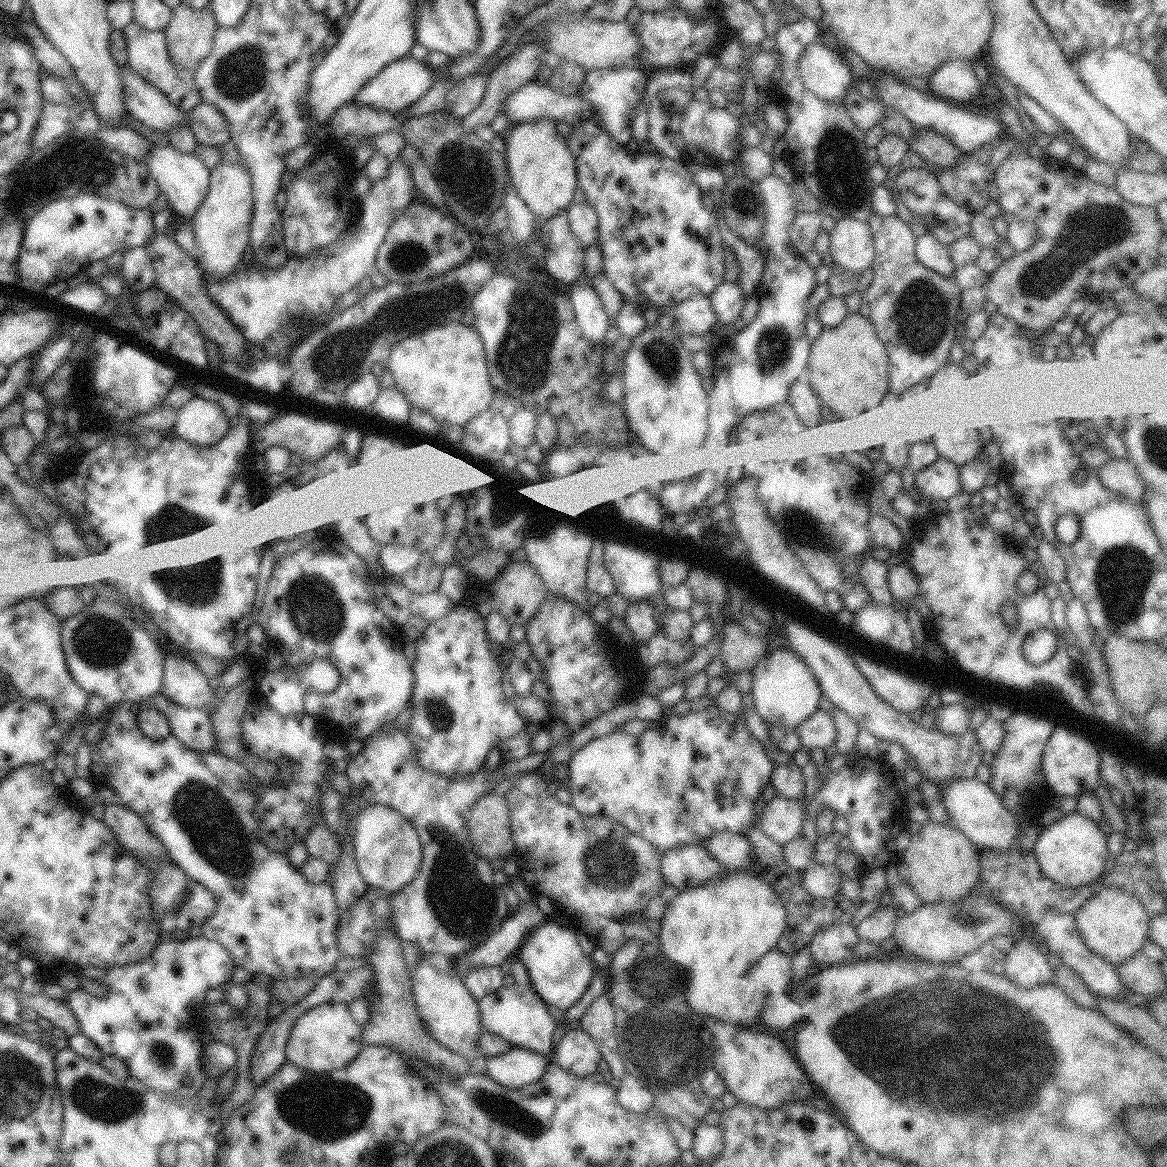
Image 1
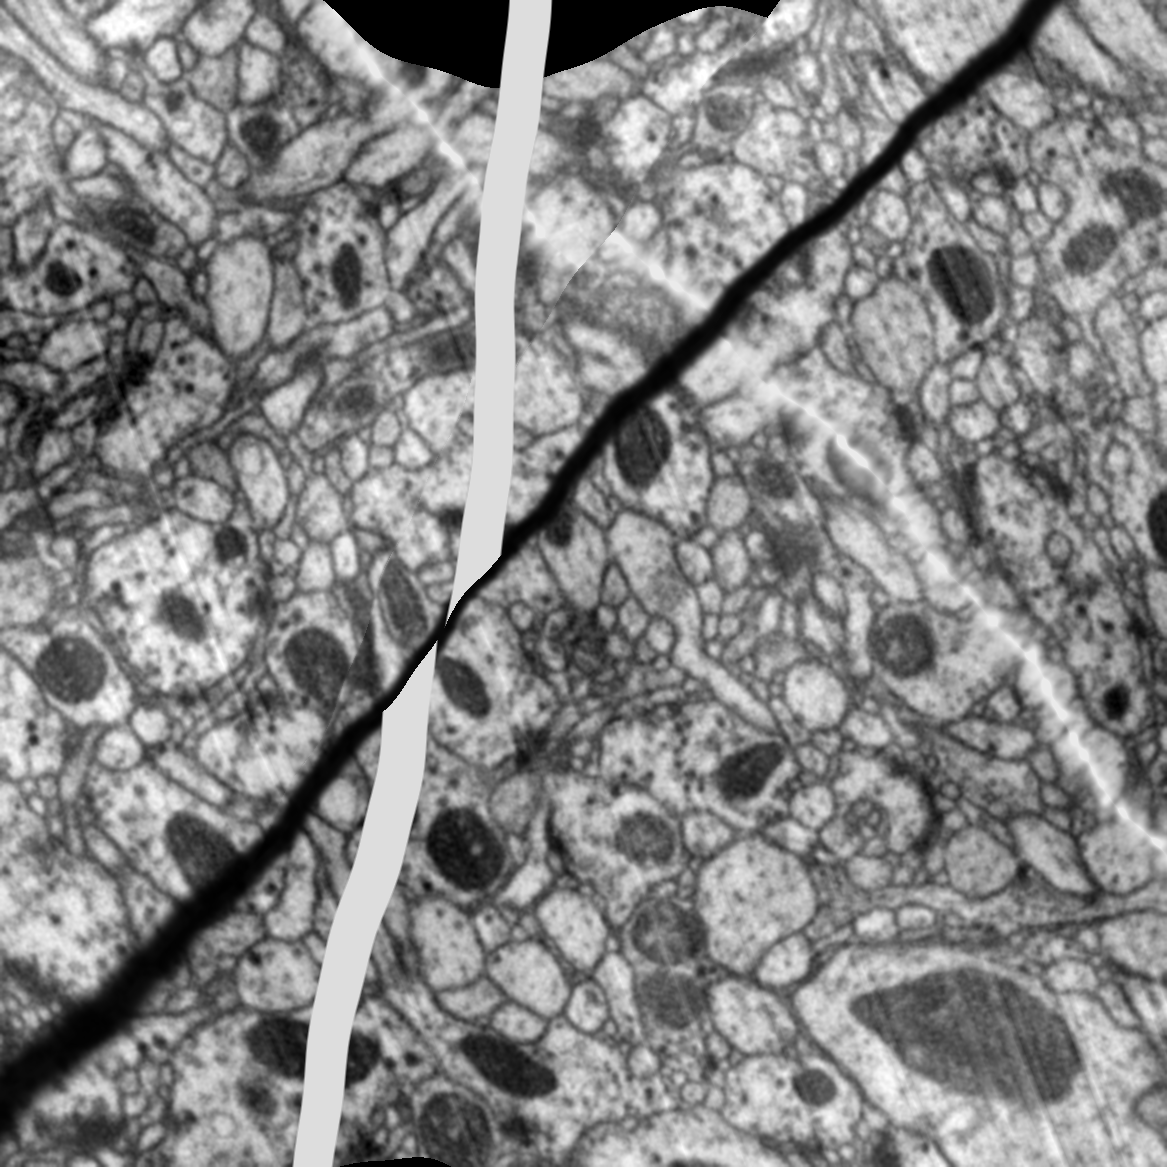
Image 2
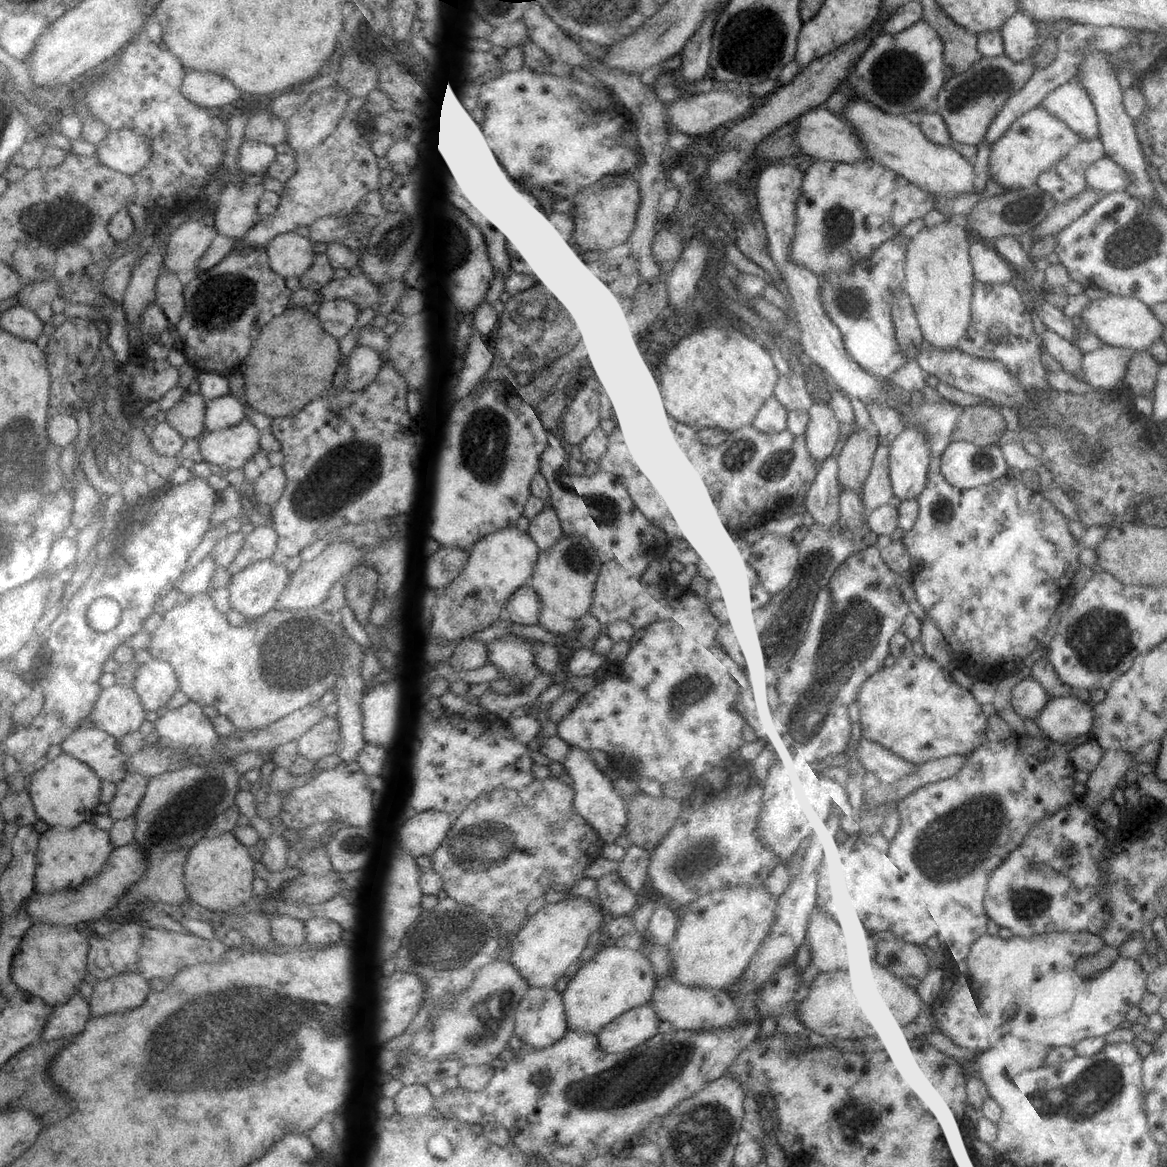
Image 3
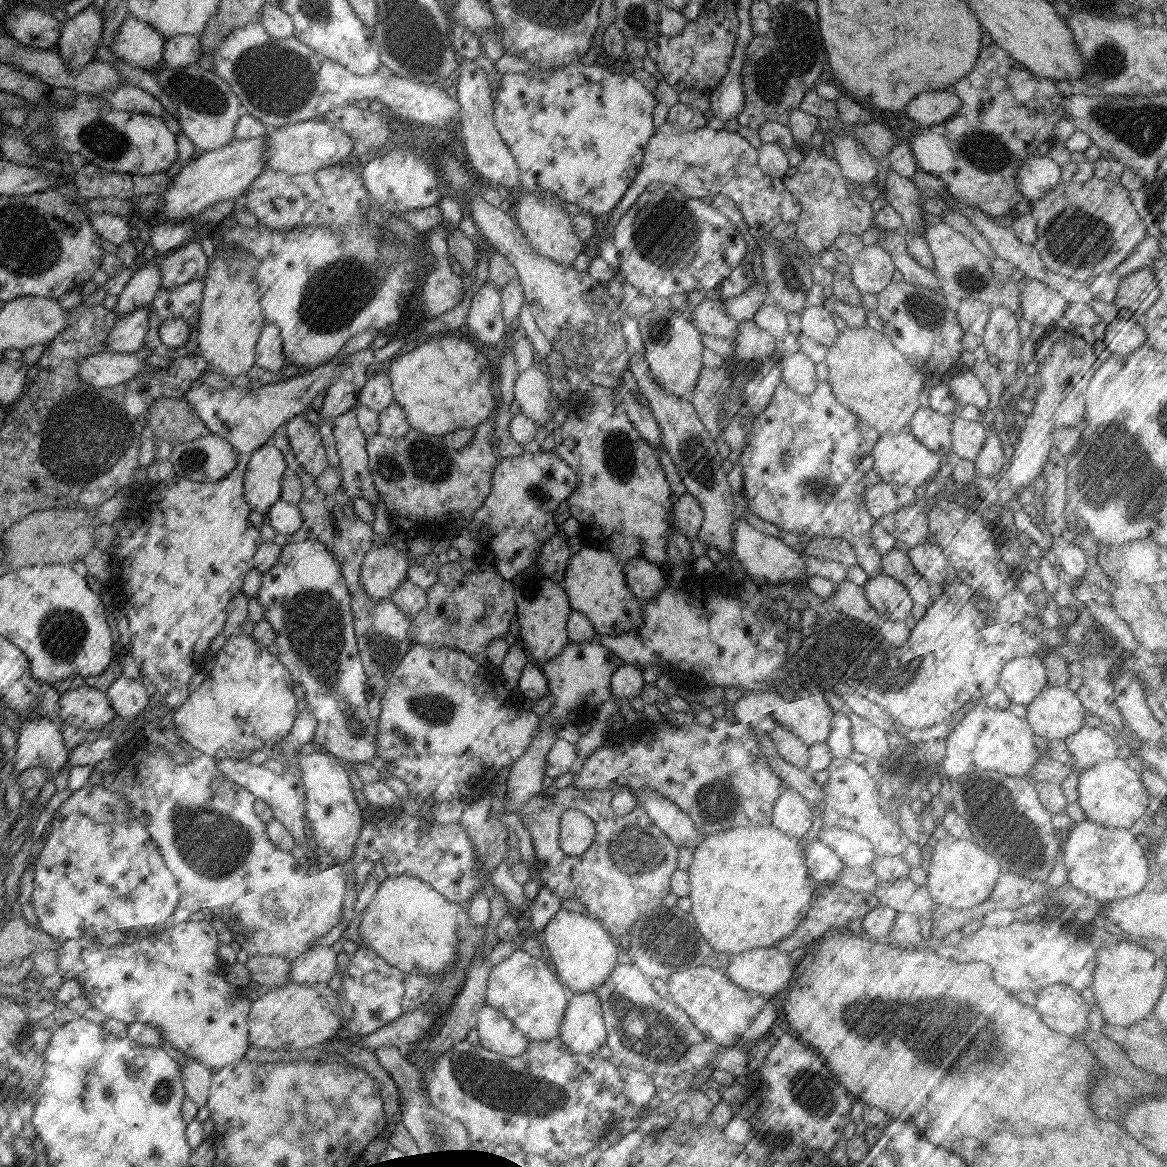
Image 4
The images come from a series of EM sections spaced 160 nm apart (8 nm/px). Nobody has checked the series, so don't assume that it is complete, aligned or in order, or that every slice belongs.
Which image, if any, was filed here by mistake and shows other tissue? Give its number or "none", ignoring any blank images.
none

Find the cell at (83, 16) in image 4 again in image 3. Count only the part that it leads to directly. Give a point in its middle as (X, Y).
(1095, 74)

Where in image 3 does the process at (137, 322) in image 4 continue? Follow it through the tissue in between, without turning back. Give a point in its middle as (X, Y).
(1068, 356)

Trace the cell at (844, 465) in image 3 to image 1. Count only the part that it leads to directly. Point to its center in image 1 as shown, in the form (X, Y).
(310, 426)

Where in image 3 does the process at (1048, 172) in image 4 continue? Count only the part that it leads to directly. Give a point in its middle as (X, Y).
(127, 151)

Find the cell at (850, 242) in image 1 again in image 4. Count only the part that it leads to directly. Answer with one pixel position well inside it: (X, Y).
(871, 271)

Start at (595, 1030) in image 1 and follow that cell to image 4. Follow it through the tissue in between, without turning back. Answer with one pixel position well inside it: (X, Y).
(650, 1034)

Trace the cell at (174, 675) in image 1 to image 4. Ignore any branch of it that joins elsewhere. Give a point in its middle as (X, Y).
(129, 698)

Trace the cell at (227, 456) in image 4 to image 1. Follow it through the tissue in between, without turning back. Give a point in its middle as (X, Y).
(200, 423)

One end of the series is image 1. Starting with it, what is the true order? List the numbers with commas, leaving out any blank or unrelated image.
1, 2, 3, 4

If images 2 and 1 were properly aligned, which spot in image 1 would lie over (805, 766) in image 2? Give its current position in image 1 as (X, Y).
(773, 775)

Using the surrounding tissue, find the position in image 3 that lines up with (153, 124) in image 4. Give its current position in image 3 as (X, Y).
(1016, 126)

